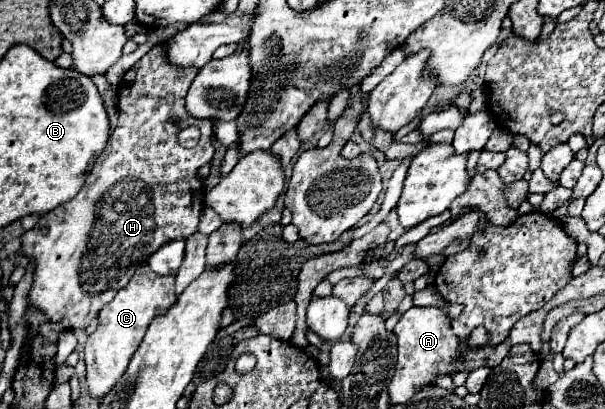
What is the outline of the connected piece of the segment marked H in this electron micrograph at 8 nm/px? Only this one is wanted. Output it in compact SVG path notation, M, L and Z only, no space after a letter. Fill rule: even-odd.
M149 50L119 82L119 124L97 156L79 194L71 202L41 216L35 228L23 232L21 252L29 260L35 260L35 274L27 300L43 312L51 324L87 328L97 318L99 310L127 286L135 270L145 264L153 252L167 242L185 240L189 234L197 232L203 210L203 186L197 180L197 170L213 158L215 148L211 144L213 122L191 118L185 112L185 94L193 78L195 68L175 70L175 66L167 66L155 50ZM191 124L201 130L199 144L195 148L181 148L177 144L177 132Z

